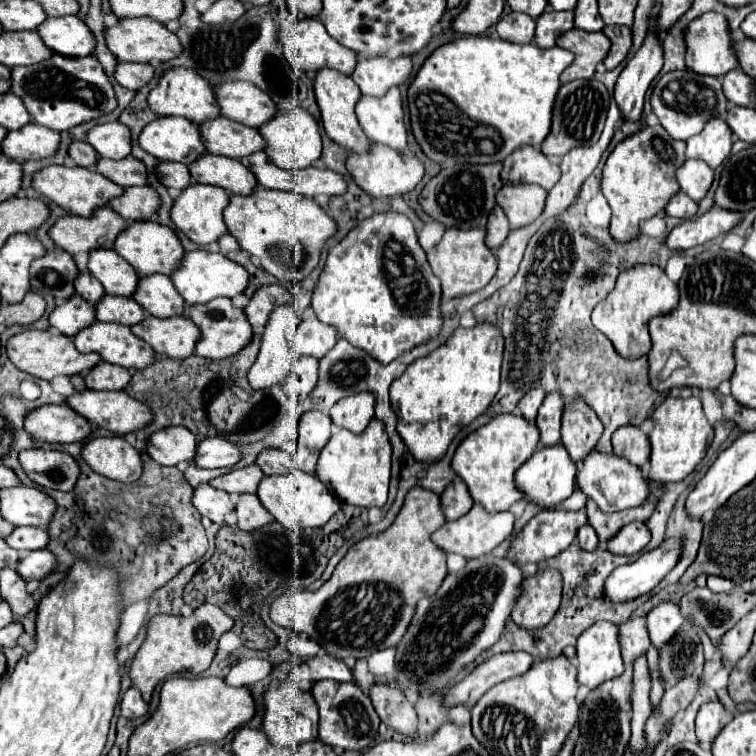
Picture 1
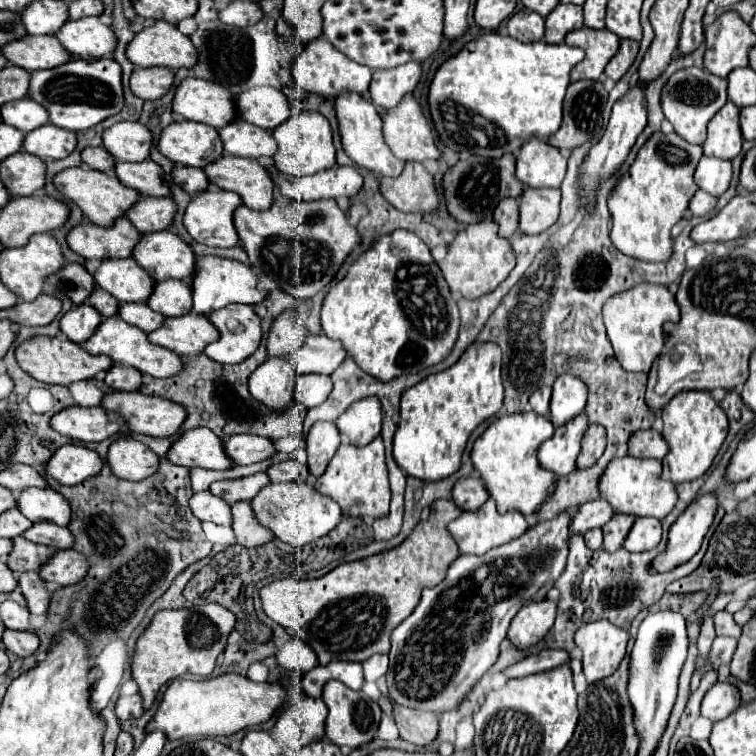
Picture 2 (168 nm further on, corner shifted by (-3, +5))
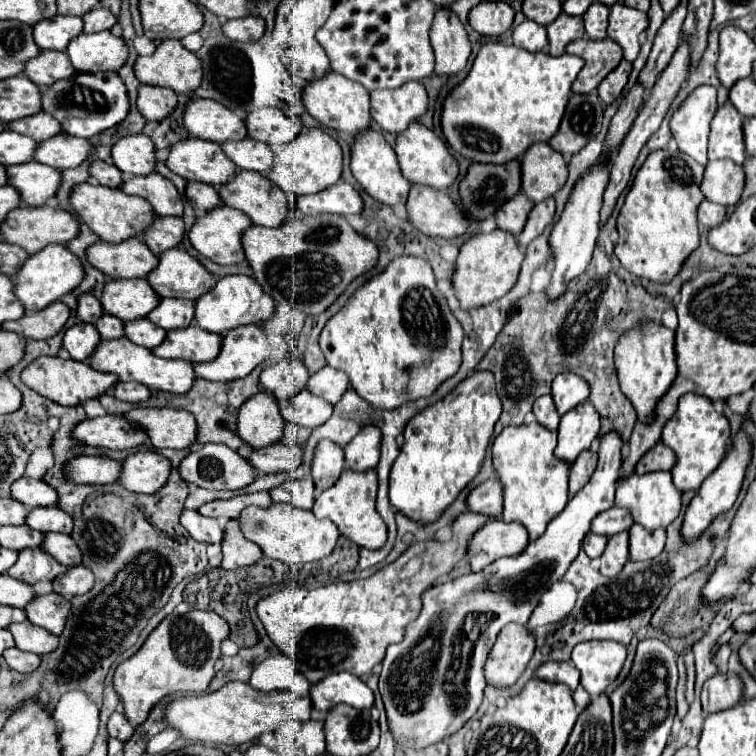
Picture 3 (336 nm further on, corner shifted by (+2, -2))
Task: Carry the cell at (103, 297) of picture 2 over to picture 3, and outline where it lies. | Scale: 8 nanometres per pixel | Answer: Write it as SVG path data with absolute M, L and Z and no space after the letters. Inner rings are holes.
M103 313L103 315L97 319L95 327L97 327L97 331L99 331L99 335L101 335L103 341L119 339L119 337L125 335L125 331L123 331L123 321L117 319L117 317L113 317L113 315L109 315L109 313Z

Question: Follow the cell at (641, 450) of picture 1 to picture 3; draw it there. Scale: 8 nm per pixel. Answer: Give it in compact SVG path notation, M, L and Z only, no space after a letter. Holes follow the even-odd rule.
M661 441L645 453L639 463L635 465L635 473L651 473L651 471L671 471L675 465L675 453L665 447Z

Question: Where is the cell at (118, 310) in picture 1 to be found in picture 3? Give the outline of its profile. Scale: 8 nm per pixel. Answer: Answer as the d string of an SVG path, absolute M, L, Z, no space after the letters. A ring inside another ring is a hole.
M137 319L137 321L127 321L125 323L125 335L137 343L137 345L143 345L147 349L153 349L157 347L163 339L165 339L165 329L157 327L155 323L151 323L149 319Z

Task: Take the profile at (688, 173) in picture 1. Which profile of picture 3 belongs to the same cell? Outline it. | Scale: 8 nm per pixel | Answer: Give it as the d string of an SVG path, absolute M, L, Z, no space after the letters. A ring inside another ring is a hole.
M709 161L705 167L703 181L701 181L701 193L705 195L705 199L709 199L713 203L735 205L741 197L743 183L745 183L745 173L743 173L741 165L733 165L733 161Z

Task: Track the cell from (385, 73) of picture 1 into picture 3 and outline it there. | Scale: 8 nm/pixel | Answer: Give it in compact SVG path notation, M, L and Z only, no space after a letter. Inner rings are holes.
M409 81L399 89L371 91L371 117L383 129L401 133L427 111L427 93L419 81Z

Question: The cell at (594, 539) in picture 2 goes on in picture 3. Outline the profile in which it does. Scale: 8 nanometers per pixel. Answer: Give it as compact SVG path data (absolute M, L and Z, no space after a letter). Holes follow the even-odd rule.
M587 533L585 539L583 539L583 551L585 551L591 559L597 559L597 557L601 557L601 553L603 553L603 549L605 549L605 543L607 543L607 537L595 535L595 533Z

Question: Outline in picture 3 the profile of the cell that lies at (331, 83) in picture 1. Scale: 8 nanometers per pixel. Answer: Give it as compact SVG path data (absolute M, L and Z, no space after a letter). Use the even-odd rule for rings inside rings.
M363 129L357 133L355 141L351 143L351 171L357 183L377 201L385 205L405 203L405 197L409 193L409 181L401 175L401 169L397 165L397 157L393 147L385 141L385 137L377 129Z

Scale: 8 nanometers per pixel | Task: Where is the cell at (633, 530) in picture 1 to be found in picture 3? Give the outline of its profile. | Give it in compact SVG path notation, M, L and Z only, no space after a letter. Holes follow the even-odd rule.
M635 523L629 533L631 533L629 537L629 559L631 561L655 559L665 547L665 529L647 531Z

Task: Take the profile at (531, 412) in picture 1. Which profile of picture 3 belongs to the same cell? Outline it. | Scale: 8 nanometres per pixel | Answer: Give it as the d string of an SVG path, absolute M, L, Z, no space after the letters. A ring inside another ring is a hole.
M551 395L539 397L539 399L533 403L533 413L535 413L535 417L537 417L537 421L539 421L541 425L545 425L545 427L551 429L551 431L557 429L557 421L559 421L561 417L559 417L557 411L555 411L555 405L553 405Z

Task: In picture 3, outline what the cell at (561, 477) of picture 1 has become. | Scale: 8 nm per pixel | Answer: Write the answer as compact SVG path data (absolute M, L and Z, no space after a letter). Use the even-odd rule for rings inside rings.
M589 401L581 403L577 409L571 409L561 417L559 423L559 439L555 447L557 459L565 463L573 463L577 455L591 447L591 441L599 433L599 417Z

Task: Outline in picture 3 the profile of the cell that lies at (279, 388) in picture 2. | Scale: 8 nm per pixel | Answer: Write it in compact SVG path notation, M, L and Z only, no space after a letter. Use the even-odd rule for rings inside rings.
M261 389L249 397L239 409L237 431L253 449L277 443L283 435L283 415L275 395Z

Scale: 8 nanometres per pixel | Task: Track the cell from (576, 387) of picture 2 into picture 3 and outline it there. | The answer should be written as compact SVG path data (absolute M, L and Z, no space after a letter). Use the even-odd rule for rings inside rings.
M561 373L553 379L553 401L559 415L575 409L589 397L589 383L575 373Z

